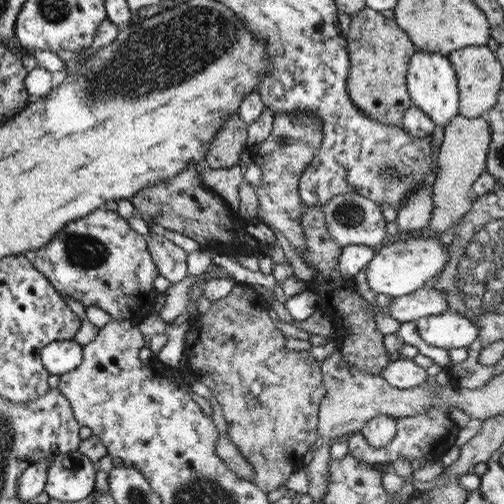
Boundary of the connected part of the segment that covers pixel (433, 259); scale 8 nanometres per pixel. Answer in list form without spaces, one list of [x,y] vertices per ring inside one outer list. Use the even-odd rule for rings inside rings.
[[[405,233],[400,240],[379,246],[377,249],[378,252],[365,266],[367,286],[375,294],[390,297],[409,294],[435,280],[449,255],[448,247],[439,243],[437,237],[415,237],[410,233]]]

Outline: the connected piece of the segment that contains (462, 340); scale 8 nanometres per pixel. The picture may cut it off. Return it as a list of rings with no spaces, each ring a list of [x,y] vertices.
[[[446,310],[443,313],[416,318],[417,334],[423,342],[437,348],[461,348],[469,346],[477,337],[479,328],[463,315]]]

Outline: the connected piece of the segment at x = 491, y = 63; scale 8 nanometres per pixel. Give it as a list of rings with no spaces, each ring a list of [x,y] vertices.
[[[471,46],[450,52],[447,59],[456,76],[458,114],[465,118],[483,115],[495,104],[502,80],[501,63],[497,60],[495,53],[487,46]]]

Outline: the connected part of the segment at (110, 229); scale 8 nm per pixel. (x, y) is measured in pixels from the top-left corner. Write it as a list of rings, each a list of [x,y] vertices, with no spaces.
[[[104,207],[92,210],[83,218],[67,222],[57,234],[37,250],[22,254],[53,286],[61,296],[77,300],[81,306],[97,306],[105,310],[113,320],[140,321],[153,311],[153,299],[157,295],[151,286],[157,280],[157,267],[151,260],[146,240],[133,231],[127,221],[117,211],[107,211]]]

